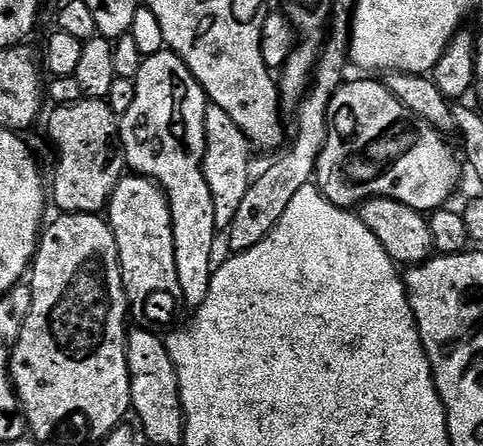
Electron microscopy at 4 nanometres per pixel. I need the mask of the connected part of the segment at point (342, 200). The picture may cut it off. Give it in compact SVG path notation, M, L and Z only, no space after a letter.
M351 80L345 81L343 85L340 87L340 89L337 91L337 93L333 96L333 98L329 102L328 106L328 135L326 136L326 142L325 146L321 150L321 154L317 158L316 162L316 169L315 169L315 175L314 175L314 184L316 187L319 188L320 193L324 195L324 198L326 200L330 200L335 206L342 206L345 208L356 208L359 207L361 202L366 201L368 198L393 198L394 200L398 200L402 204L406 204L410 208L414 208L415 210L419 210L421 212L431 212L433 210L439 210L441 207L445 205L444 202L447 200L448 197L452 194L452 189L456 186L456 177L460 174L460 166L458 163L456 163L456 156L458 160L458 154L456 151L456 154L454 151L451 150L450 147L448 147L448 142L443 133L441 131L436 130L434 127L432 127L430 124L426 124L426 120L422 120L421 118L415 117L412 115L409 110L406 109L406 107L403 106L401 102L397 100L396 97L392 95L390 91L388 91L387 88L384 87L383 81L376 80L376 82L351 82Z

